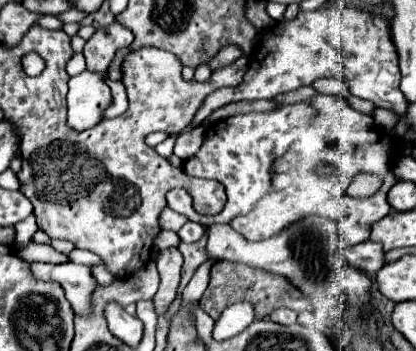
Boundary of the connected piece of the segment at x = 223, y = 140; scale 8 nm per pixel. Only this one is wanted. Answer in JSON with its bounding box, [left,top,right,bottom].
[167,103,317,227]

